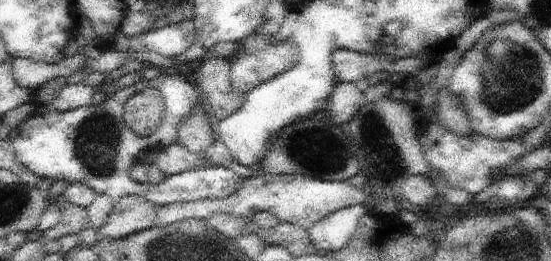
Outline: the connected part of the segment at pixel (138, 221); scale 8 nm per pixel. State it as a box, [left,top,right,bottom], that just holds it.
[100,195,159,239]

